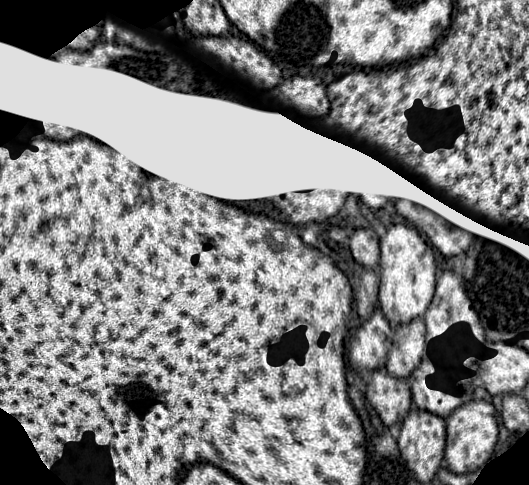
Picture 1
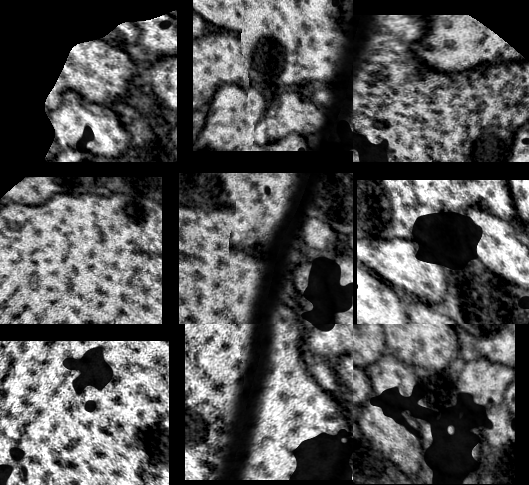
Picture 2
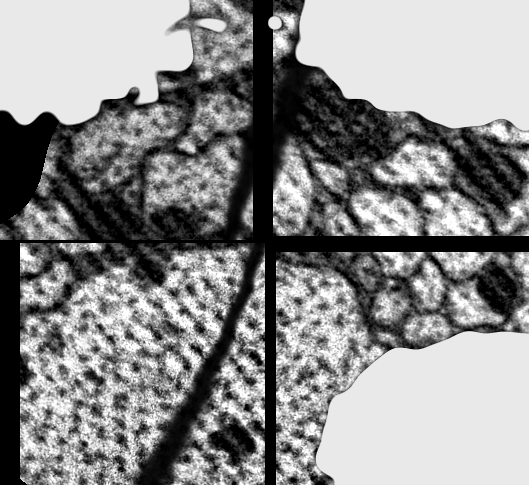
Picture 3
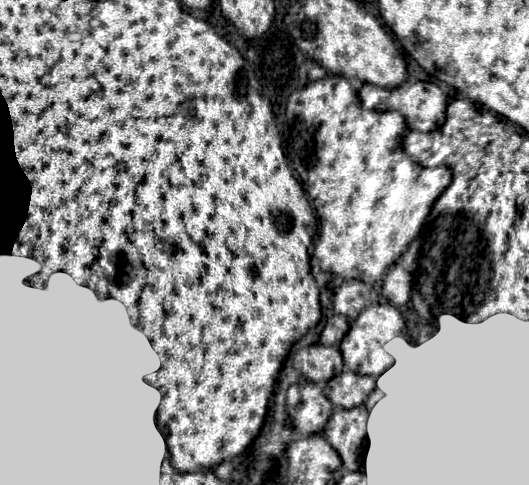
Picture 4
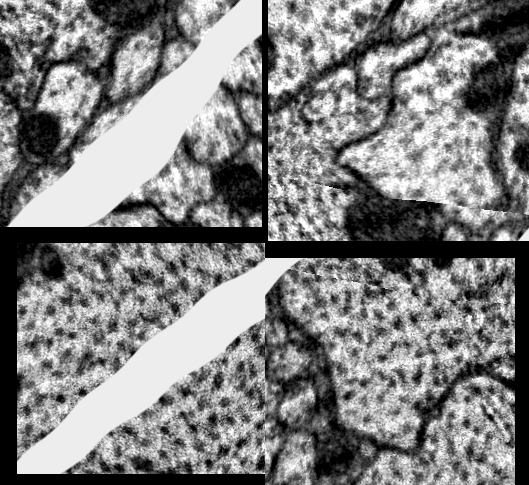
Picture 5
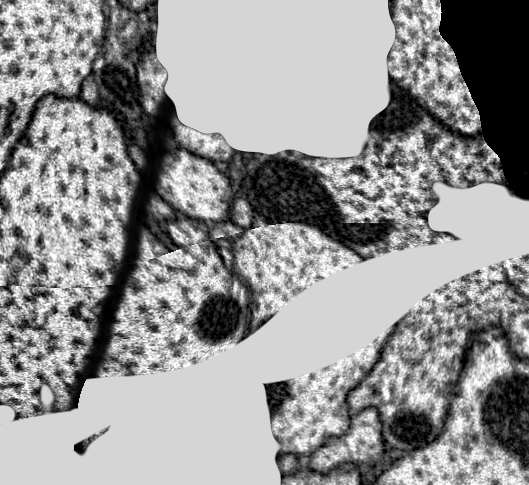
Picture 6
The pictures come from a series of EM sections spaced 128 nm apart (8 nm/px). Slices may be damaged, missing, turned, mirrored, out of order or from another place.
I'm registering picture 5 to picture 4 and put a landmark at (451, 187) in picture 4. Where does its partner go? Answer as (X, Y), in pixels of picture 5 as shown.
(342, 163)

